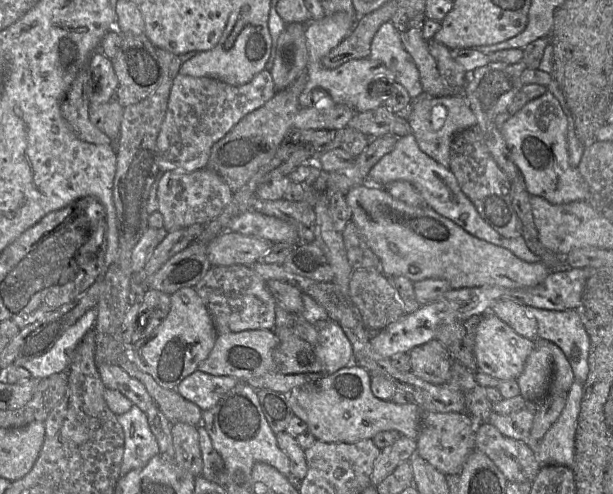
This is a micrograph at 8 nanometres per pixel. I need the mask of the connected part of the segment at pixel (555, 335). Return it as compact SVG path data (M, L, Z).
M524 306L538 324L538 339L556 344L572 366L575 379L583 385L589 373L590 338L579 309L547 310Z

